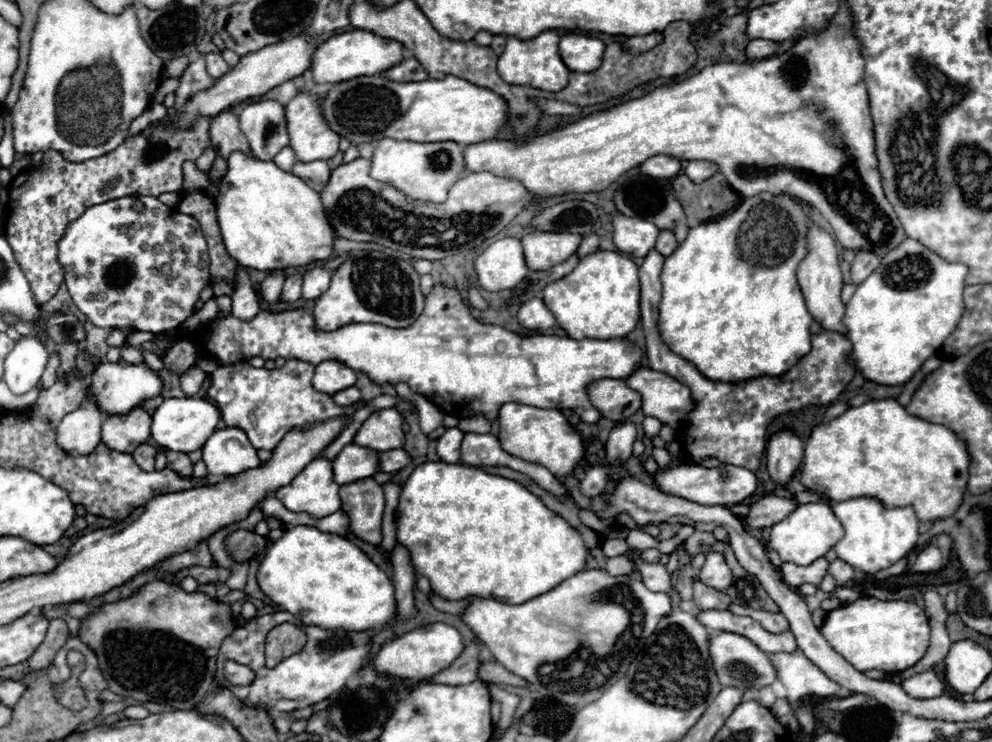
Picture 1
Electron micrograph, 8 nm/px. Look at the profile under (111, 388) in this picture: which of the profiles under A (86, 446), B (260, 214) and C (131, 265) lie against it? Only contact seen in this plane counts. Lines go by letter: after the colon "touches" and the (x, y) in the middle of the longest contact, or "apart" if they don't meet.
A: touches (99, 406)
B: apart
C: apart

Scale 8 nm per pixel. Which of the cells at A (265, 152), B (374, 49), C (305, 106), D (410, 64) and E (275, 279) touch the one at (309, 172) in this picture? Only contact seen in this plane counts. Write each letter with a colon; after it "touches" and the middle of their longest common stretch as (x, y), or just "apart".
A: apart
B: apart
C: touches (311, 160)
D: apart
E: apart

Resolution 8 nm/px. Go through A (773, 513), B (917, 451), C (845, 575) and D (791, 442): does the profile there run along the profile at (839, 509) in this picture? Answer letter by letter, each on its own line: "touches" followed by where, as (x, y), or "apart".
A: apart
B: touches (883, 505)
C: touches (848, 564)
D: apart

